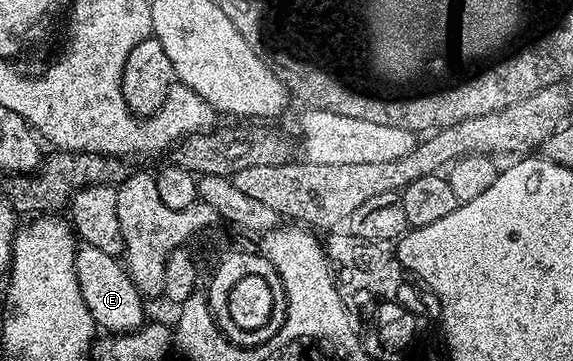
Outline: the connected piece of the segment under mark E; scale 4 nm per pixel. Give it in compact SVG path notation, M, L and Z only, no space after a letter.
M80 244L76 247L74 268L78 276L78 284L82 292L82 300L86 300L86 308L90 308L90 316L96 321L97 327L109 335L131 334L145 325L145 299L124 269L121 259L110 256L98 248Z

